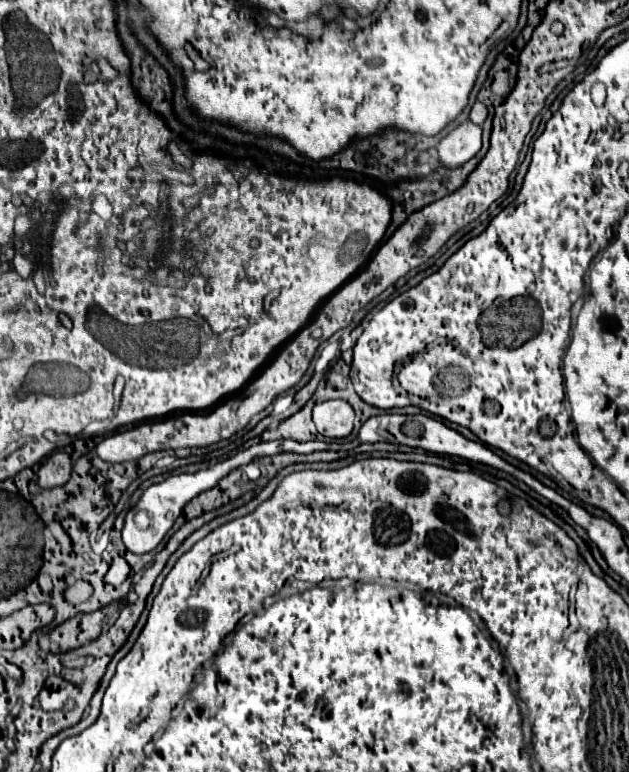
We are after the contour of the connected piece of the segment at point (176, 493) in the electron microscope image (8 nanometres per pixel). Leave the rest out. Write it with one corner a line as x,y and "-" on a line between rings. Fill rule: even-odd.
254,445
254,447
250,447
250,449
246,449
246,451
238,453
238,455
230,457
230,459
226,459
226,461
214,465
214,467
210,467
210,469
202,469
202,471
192,473
192,475
190,475
190,473
172,475
172,477
164,479
162,483
148,487
148,489
142,493
140,501
138,501
138,503
128,511
128,515
126,515
124,529
122,529
122,541
124,541
126,549
128,549
130,553
134,553
134,555
144,555
144,553
156,549
158,543
164,539
164,535
166,535
166,533
170,531
170,527
174,525
174,521
180,517
184,505
186,505
190,499
194,499
196,495
200,495
200,493
206,491
206,489
212,489
214,485
218,485
218,481
220,481
222,477
226,477
228,473
232,473
234,469
238,469
238,467
242,467
242,465
252,463
256,457
258,457
258,445

